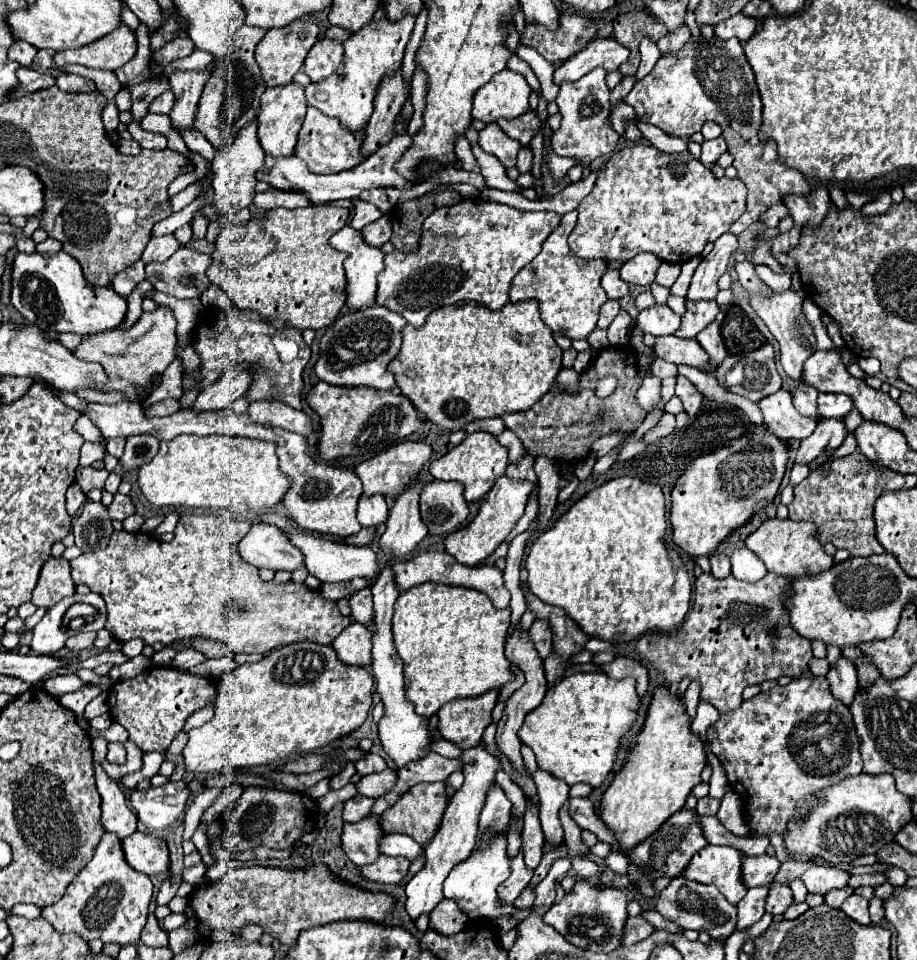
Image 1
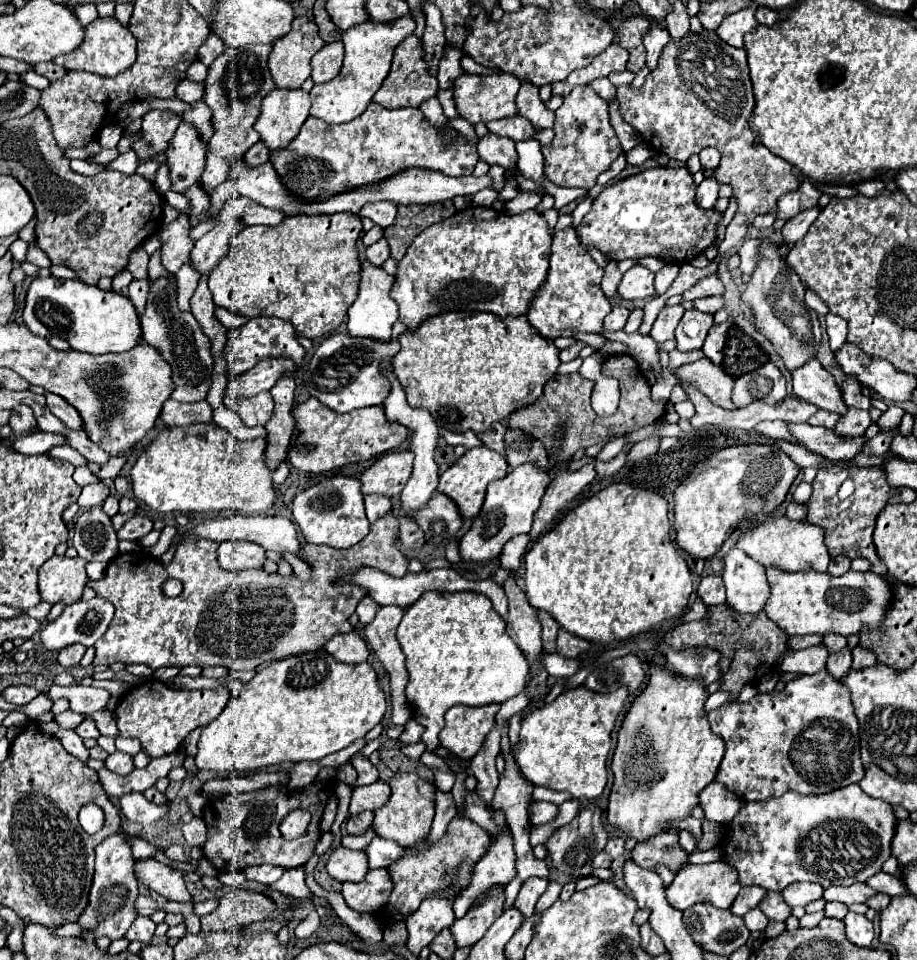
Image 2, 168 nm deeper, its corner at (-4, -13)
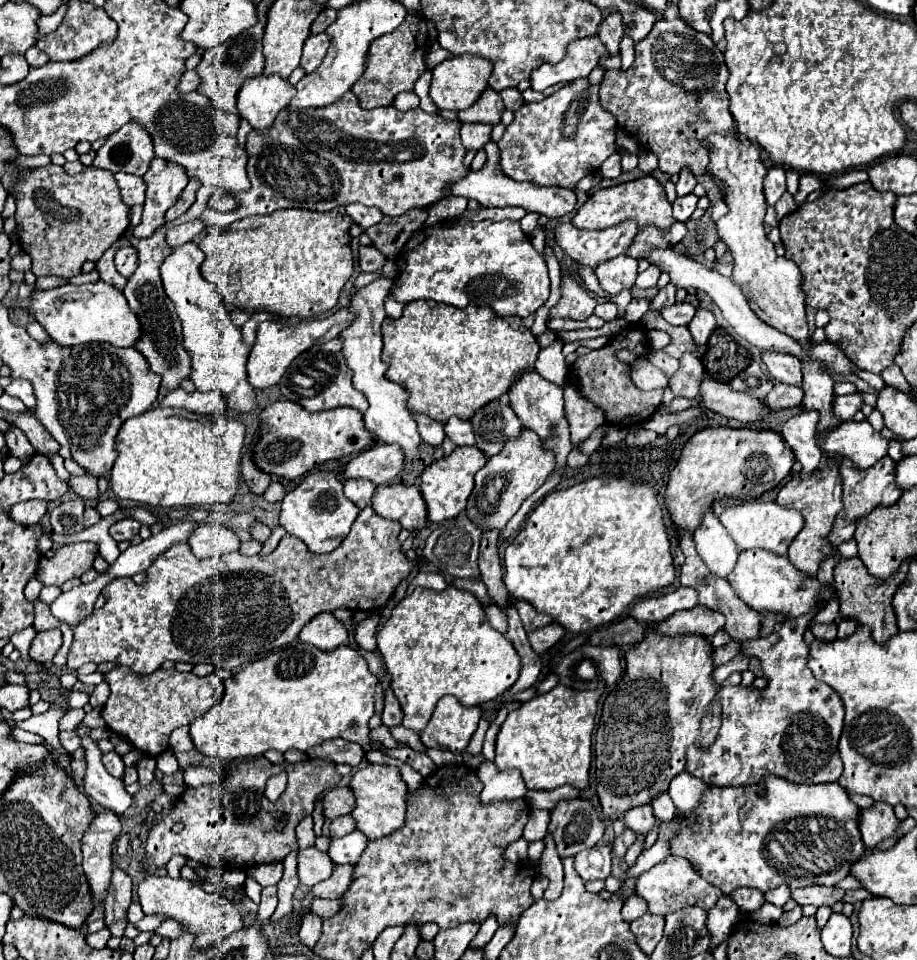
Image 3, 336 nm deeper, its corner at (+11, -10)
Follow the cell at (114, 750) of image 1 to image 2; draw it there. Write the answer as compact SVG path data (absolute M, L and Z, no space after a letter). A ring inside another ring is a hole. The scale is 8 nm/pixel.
M115 751L111 753L107 759L105 759L105 765L109 771L117 773L117 775L129 775L135 767L133 767L133 757L127 755L127 753L121 753L121 751Z

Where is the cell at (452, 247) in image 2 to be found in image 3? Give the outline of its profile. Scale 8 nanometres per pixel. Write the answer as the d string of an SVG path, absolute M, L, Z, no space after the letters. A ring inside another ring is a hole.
M482 220L482 222L456 224L456 226L452 226L450 222L440 222L436 226L428 226L408 240L396 264L398 264L396 280L400 284L394 288L394 296L404 304L418 298L444 302L456 308L476 304L476 306L490 306L500 316L526 318L534 314L550 296L546 260L534 250L530 238L520 230L520 224L512 220L502 220L502 222Z

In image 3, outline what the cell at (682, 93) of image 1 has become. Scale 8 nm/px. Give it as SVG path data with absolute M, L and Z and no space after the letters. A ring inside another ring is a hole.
M660 18L656 20L650 34L636 44L636 58L628 70L604 72L600 84L600 102L618 118L618 124L628 134L632 134L644 148L656 154L662 172L672 176L680 174L680 170L686 166L694 176L708 174L708 152L700 144L700 138L708 134L734 134L734 122L728 110L726 80L728 70L724 64L724 54L716 48L710 36L688 28L680 18Z

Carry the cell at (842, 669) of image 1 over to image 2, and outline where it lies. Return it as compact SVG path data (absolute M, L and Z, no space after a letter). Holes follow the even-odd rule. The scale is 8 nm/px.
M843 649L839 653L833 653L829 655L827 659L827 671L833 675L833 679L841 681L843 675L847 675L851 669L851 651L849 649Z

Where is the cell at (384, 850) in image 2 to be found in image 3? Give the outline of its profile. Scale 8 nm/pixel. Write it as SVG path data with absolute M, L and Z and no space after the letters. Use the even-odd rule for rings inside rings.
M354 830L352 834L348 836L342 836L342 838L332 838L330 840L330 846L328 846L328 856L334 864L356 864L356 860L360 858L360 854L364 852L368 844L368 838Z

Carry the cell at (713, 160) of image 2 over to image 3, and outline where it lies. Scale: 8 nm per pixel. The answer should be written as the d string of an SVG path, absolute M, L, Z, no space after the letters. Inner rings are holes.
M684 168L684 172L680 172L680 180L678 180L678 184L676 184L676 192L678 192L678 196L686 196L686 194L690 194L690 192L694 190L694 186L696 186L696 178L694 178L694 174L690 174L688 168Z

